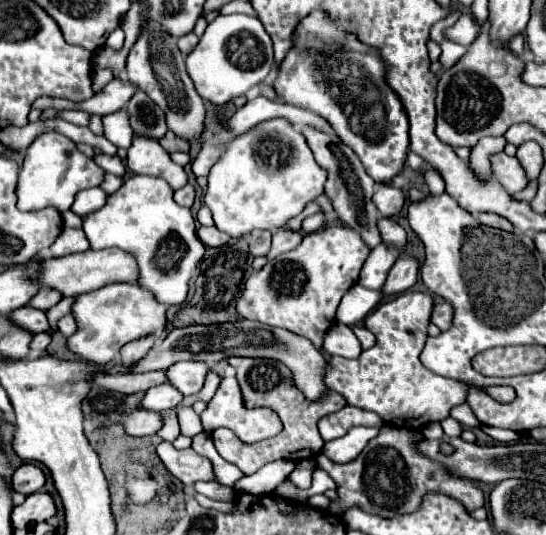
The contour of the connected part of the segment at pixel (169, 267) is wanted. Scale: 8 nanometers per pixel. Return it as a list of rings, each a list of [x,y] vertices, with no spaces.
[[[136,175],[124,181],[124,185],[108,195],[106,205],[98,211],[84,217],[84,233],[88,237],[90,248],[94,250],[106,249],[106,247],[120,247],[128,253],[132,253],[140,267],[140,279],[138,283],[154,293],[154,297],[164,305],[180,305],[186,301],[188,295],[188,281],[198,265],[198,261],[204,255],[204,245],[196,235],[196,225],[190,209],[178,207],[172,201],[172,187],[162,177],[146,177]]]

